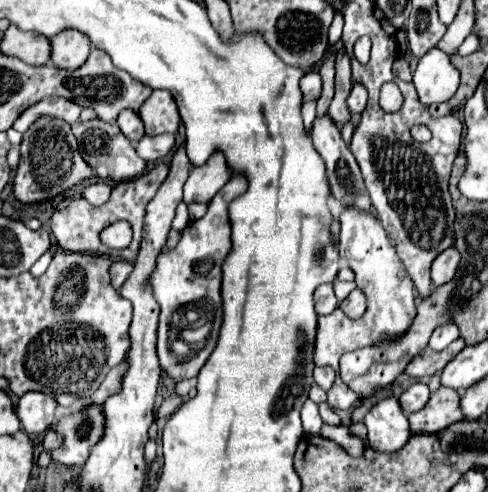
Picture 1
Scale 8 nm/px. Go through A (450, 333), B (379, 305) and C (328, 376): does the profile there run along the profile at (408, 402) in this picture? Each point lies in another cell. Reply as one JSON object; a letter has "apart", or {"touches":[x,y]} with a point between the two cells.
{"A":"apart","B":"apart","C":"apart"}

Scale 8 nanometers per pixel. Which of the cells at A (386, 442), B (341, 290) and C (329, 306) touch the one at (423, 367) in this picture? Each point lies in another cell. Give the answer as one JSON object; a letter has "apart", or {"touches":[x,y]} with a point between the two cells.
{"A":"apart","B":"apart","C":"apart"}

